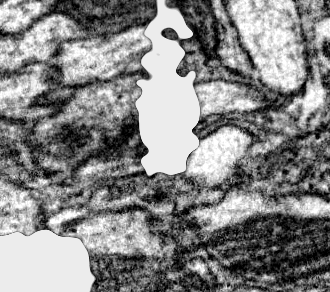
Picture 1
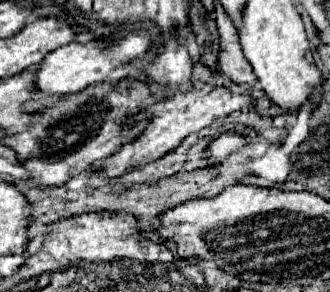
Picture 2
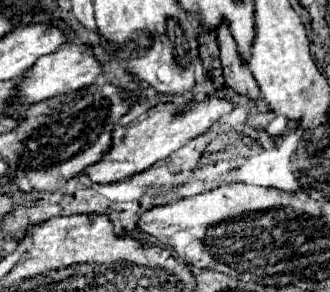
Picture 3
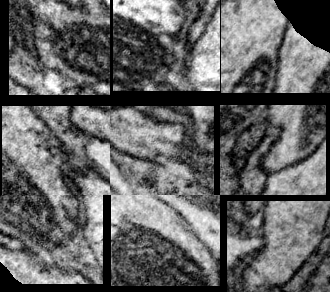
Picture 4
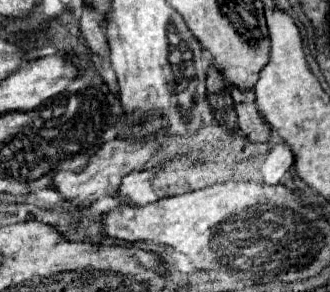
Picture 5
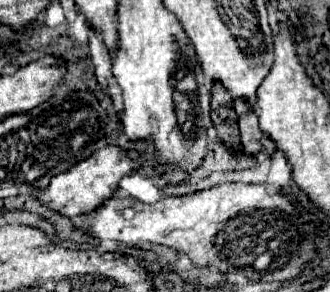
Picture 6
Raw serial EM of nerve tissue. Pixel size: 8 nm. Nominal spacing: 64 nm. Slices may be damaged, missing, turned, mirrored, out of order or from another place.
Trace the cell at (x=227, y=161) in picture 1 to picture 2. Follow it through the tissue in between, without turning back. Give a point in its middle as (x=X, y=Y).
(x=220, y=149)

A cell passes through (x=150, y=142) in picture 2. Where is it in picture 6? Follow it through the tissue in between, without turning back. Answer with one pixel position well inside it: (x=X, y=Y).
(x=78, y=191)

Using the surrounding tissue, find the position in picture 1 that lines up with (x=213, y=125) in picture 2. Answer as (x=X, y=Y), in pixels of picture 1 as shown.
(x=213, y=125)

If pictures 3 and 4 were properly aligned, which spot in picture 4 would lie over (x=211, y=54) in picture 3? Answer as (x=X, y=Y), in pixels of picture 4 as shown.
(x=260, y=128)

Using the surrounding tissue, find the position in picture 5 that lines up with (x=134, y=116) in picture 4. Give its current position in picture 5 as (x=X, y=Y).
(x=120, y=139)

